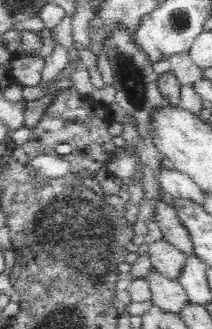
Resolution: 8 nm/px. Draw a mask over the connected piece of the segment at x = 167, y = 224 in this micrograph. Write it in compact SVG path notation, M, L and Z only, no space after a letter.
M153 201L154 221L159 224L163 237L184 255L194 253L187 230L180 224L175 210L165 201Z

